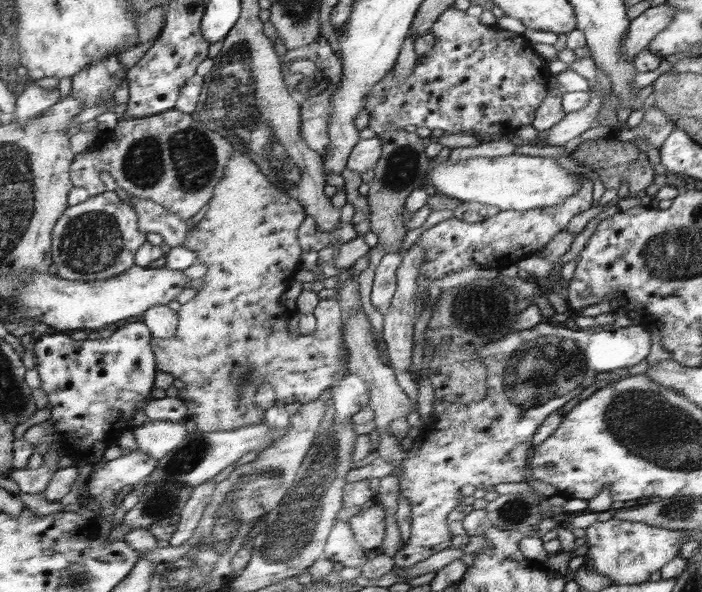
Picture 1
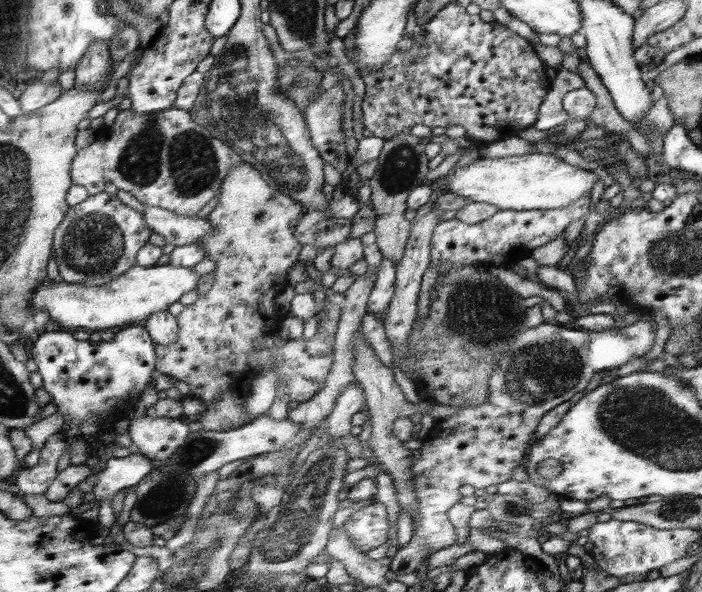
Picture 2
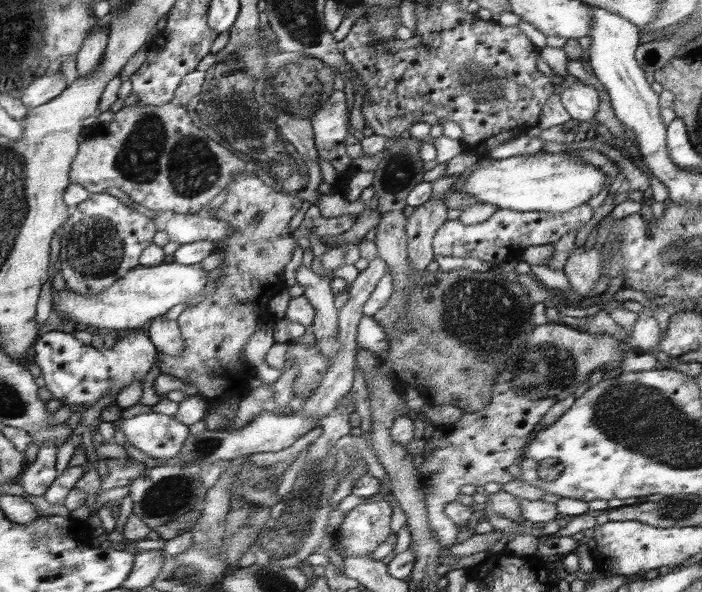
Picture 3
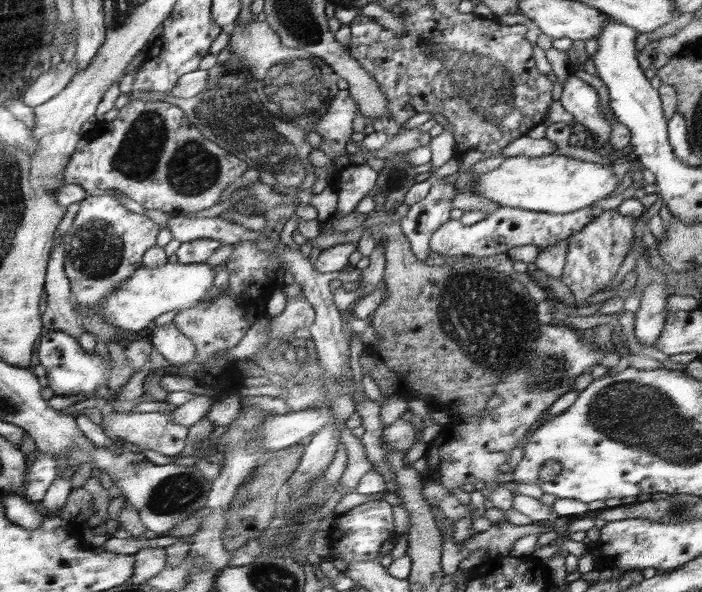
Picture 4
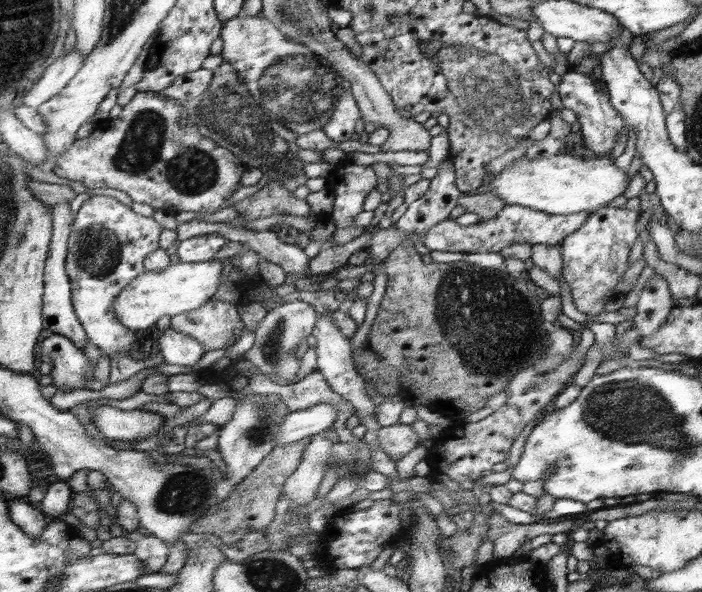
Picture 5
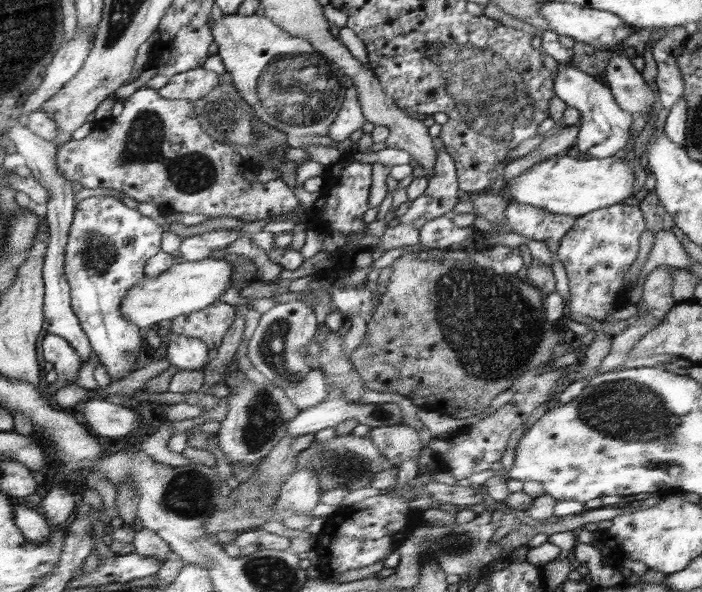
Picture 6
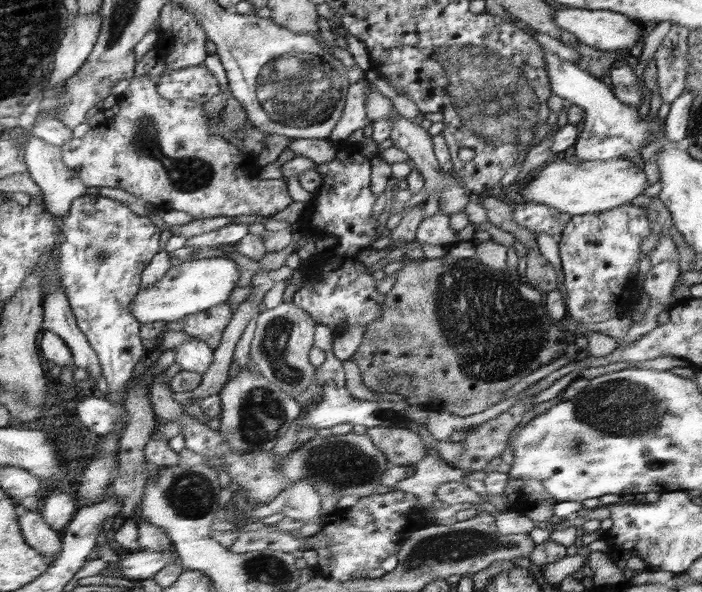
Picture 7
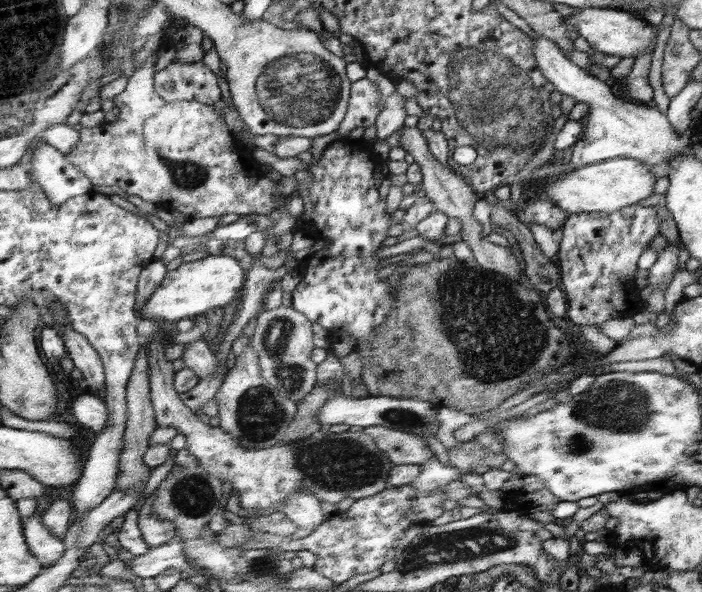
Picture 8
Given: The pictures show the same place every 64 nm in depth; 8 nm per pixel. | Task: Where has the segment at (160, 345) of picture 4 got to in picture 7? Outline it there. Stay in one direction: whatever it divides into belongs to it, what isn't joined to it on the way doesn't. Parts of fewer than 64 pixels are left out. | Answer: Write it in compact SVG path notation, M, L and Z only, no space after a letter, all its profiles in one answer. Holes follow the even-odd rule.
M195 336L182 342L182 344L178 344L178 346L174 347L173 350L174 354L176 354L175 362L176 364L180 364L181 370L190 370L192 372L204 374L213 361L214 349L210 348L208 344L197 339Z

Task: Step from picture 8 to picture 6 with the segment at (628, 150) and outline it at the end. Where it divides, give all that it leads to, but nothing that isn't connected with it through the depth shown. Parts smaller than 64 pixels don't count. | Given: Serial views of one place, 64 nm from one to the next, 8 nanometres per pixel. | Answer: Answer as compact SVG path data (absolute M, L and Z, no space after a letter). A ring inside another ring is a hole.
M552 63L554 64L554 72L556 72L556 96L569 107L572 106L580 112L580 120L577 126L578 142L575 143L578 150L593 158L608 158L616 155L620 150L626 150L626 145L630 139L630 126L633 116L616 104L610 88L602 79L586 74L578 68L570 66L569 63Z

